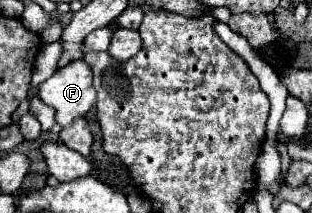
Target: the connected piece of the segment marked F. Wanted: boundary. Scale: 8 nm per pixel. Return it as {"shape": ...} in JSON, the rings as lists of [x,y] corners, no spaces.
{"shape":[[[83,59],[55,71],[39,87],[41,101],[55,107],[55,121],[61,127],[67,127],[73,123],[73,119],[83,117],[93,107],[95,95],[93,73]]]}

